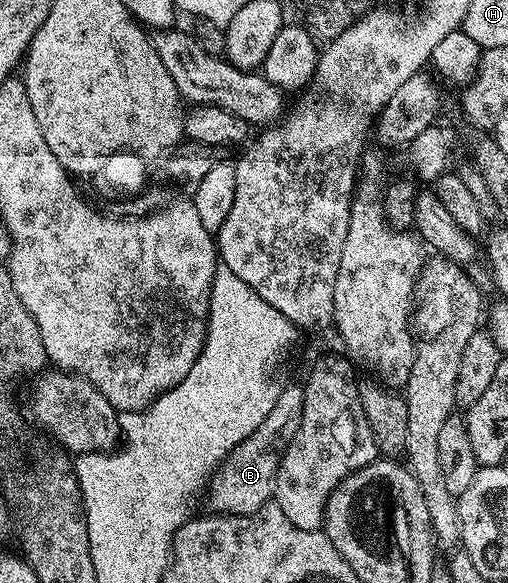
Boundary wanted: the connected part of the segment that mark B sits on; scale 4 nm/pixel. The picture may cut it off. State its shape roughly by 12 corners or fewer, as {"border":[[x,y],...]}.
{"border":[[284,386],[209,484],[212,512],[257,513],[305,409]]}

